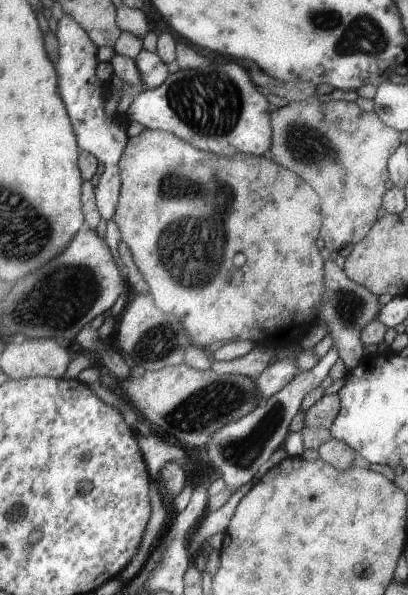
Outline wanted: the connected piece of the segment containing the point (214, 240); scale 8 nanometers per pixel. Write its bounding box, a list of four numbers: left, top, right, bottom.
[114,128,325,350]

